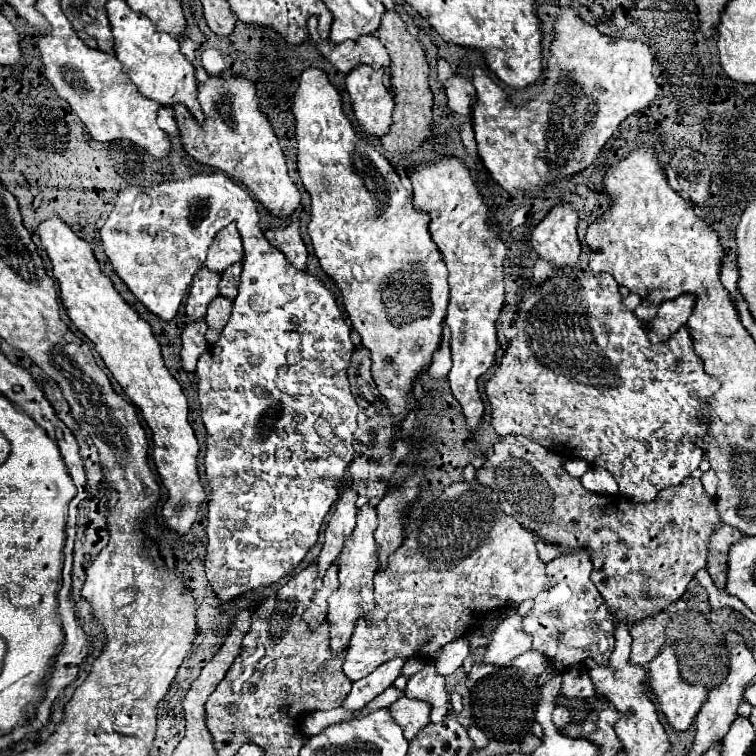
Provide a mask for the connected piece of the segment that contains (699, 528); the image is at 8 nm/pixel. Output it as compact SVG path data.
M521 435L505 437L493 447L493 455L485 461L483 469L477 471L477 481L491 487L499 495L499 505L505 515L515 517L515 521L537 533L545 543L557 545L563 555L585 549L595 569L595 587L603 595L615 621L627 627L645 617L655 617L685 593L695 571L703 569L707 563L707 541L713 525L719 523L715 503L703 493L701 479L697 477L687 477L679 485L659 491L651 503L633 503L627 499L619 501L617 495L601 497L597 493L589 493L581 485L581 479L571 477L563 469L561 455Z

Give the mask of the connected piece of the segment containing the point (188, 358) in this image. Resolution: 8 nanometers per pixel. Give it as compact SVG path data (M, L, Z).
M197 321L197 323L189 323L183 329L183 349L181 349L181 367L187 373L195 371L195 365L199 361L199 357L207 351L207 341L205 341L205 321Z

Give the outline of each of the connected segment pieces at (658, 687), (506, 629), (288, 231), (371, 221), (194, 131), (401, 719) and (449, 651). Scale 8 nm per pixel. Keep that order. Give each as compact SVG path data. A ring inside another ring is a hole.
M665 647L649 665L649 677L651 677L651 689L655 691L661 711L665 713L667 721L671 723L671 727L675 727L677 731L687 731L691 727L691 723L695 721L703 701L707 699L707 689L703 689L703 685L689 685L679 677L679 669L677 669L677 657L675 657L675 647Z
M511 613L501 619L499 627L495 629L491 643L487 645L485 655L481 657L481 663L485 665L497 665L497 667L509 667L515 657L529 651L531 637L523 633L521 629L521 617Z
M291 221L283 229L269 229L269 231L265 231L265 237L273 247L277 247L287 257L287 261L295 269L307 271L307 267L305 267L307 249L299 237L299 221Z
M321 69L303 71L293 101L293 113L297 119L297 169L307 193L311 195L309 235L315 255L321 269L339 287L343 309L347 311L353 329L361 335L363 347L371 353L373 379L399 425L395 439L409 439L409 433L403 431L401 421L411 411L411 391L417 375L433 361L433 353L441 343L449 303L447 267L443 265L443 257L439 257L439 251L427 233L427 215L413 207L413 195L409 189L405 189L401 177L381 155L381 151L371 145L369 137L353 129L351 121L341 109L341 95L327 81Z
M235 75L209 77L199 85L199 103L205 113L205 125L199 125L191 113L187 113L185 105L173 107L185 151L195 161L241 181L271 215L289 219L301 205L301 193L287 173L285 155L273 127L259 111L257 93L251 81Z
M401 697L389 707L389 711L391 711L393 721L403 729L403 735L405 735L407 741L417 737L419 729L429 725L431 707L427 703L423 703L423 701Z
M465 637L455 639L455 641L451 641L449 645L445 645L445 647L441 649L439 659L437 659L439 673L441 673L441 675L451 675L451 673L455 673L455 671L461 667L463 659L467 657L467 653L469 653L469 643L467 643Z

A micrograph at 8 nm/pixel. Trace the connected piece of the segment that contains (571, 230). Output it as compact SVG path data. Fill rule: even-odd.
M561 203L533 229L531 243L537 255L557 269L577 267L581 243L577 239L577 211Z

